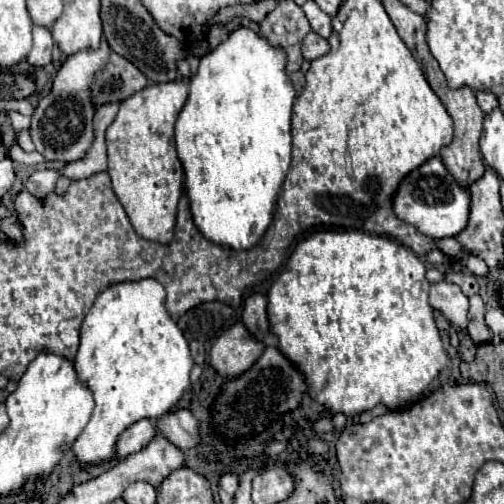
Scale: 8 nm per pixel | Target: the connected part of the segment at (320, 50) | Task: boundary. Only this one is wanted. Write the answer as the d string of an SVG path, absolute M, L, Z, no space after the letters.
M312 31L302 39L302 57L304 57L306 61L314 61L314 59L318 59L320 55L324 55L324 53L328 53L328 51L330 51L328 41L322 39L322 37L318 37L318 35L312 33Z

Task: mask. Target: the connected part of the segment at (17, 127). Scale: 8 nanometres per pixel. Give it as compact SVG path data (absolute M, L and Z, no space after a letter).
M10 111L10 121L12 121L12 127L14 127L14 133L20 133L20 131L30 127L30 117L24 117L16 111Z

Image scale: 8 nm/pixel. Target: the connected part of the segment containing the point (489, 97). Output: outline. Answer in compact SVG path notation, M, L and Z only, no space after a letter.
M478 91L478 93L476 93L476 99L478 99L480 109L482 109L486 115L498 107L498 99L496 99L496 95L492 95L492 93L482 93L482 91Z

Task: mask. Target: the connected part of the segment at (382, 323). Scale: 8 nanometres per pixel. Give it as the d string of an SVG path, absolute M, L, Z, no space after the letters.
M356 229L318 231L312 237L308 237L306 241L298 243L298 247L294 249L294 253L290 255L290 259L286 263L286 269L272 283L272 287L268 291L268 319L272 325L272 333L278 337L280 353L290 363L294 363L294 367L306 377L308 395L314 401L328 407L332 413L344 413L346 417L360 415L364 411L374 409L376 405L384 405L392 411L398 411L402 405L418 399L428 389L432 379L448 363L448 353L444 351L438 327L436 327L434 317L432 317L432 307L428 305L428 287L430 287L430 283L426 281L424 263L406 245L402 245L390 237L380 237L380 235L372 235L372 233L364 233L364 231L356 231Z

